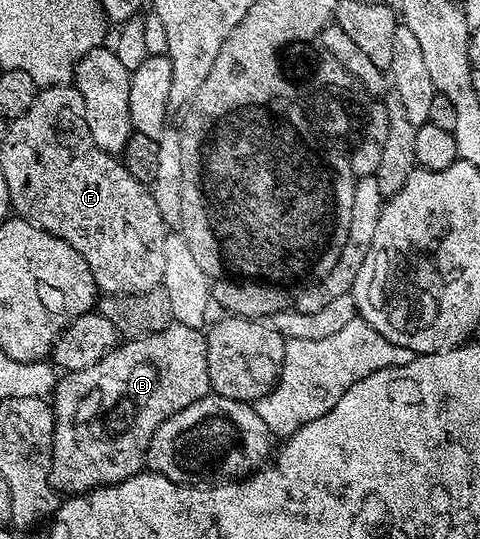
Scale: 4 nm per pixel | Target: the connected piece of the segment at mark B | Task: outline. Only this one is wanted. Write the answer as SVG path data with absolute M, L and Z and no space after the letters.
M177 321L155 335L119 342L114 350L96 361L96 365L88 365L88 369L65 372L52 392L54 440L50 484L55 491L69 497L143 474L152 433L156 433L172 413L180 413L180 409L208 394L211 389L206 336L199 328Z

